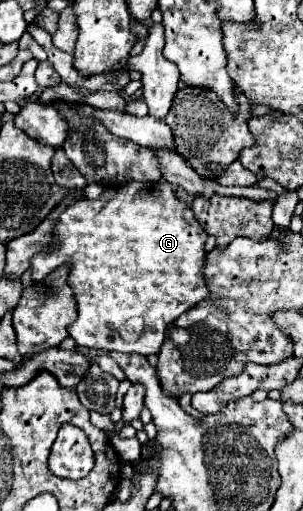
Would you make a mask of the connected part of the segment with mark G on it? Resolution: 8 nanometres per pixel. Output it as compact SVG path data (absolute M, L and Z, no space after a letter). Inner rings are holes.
M161 180L155 184L145 184L145 182L127 182L123 186L109 186L101 198L97 200L79 200L71 206L67 206L63 210L63 214L59 216L59 222L55 224L53 234L59 234L59 250L47 254L45 248L31 260L31 272L33 272L33 282L41 282L45 280L47 272L51 272L53 268L61 266L63 262L71 264L71 272L69 272L69 286L75 294L77 300L77 320L71 324L69 328L69 336L79 344L79 346L87 346L87 348L101 348L101 350L117 350L117 352L139 352L139 354L157 354L165 342L165 332L167 328L187 310L191 310L193 306L197 306L201 300L209 298L209 288L205 284L203 278L203 264L205 264L205 240L207 240L207 232L195 222L193 218L193 210L175 196L175 192L171 190L171 184Z

